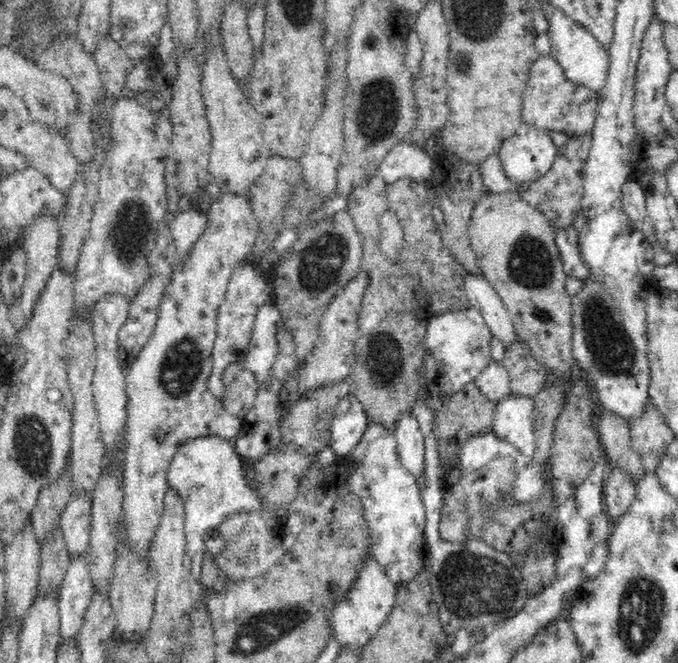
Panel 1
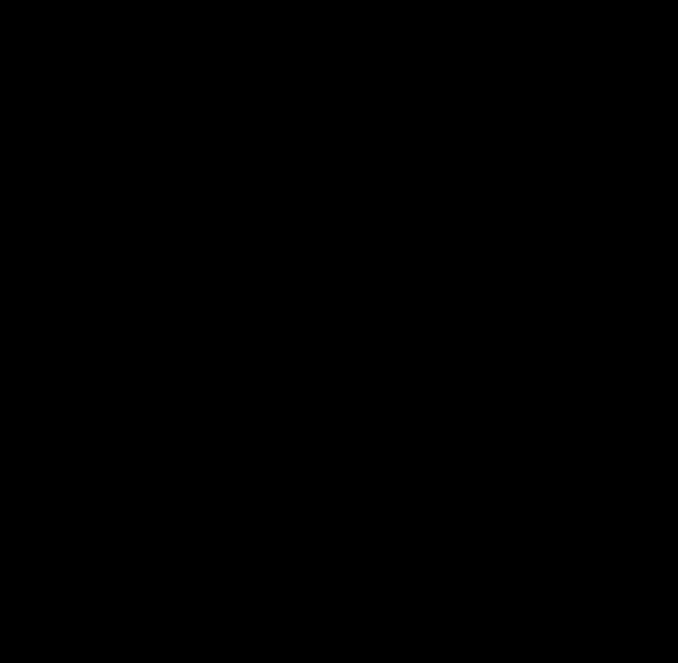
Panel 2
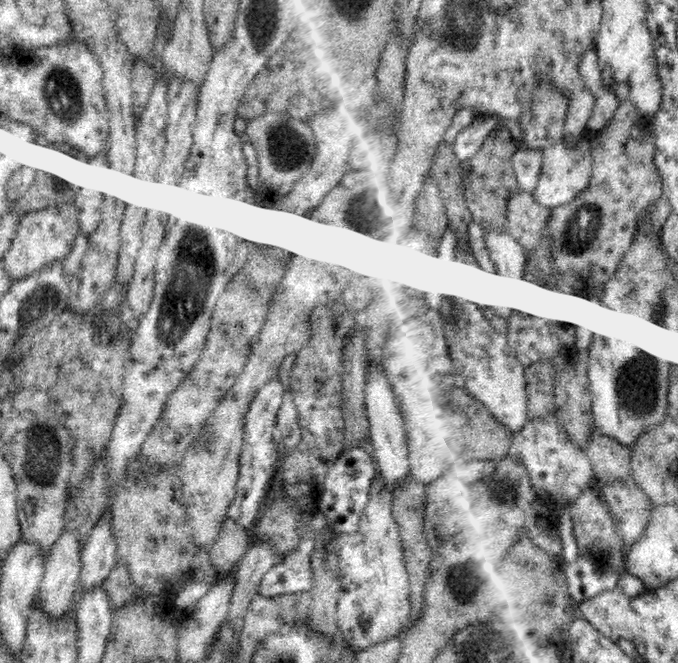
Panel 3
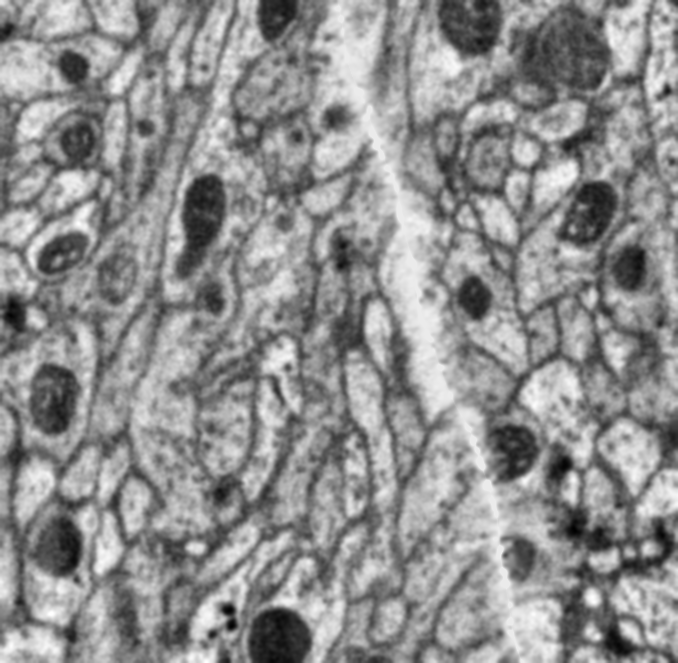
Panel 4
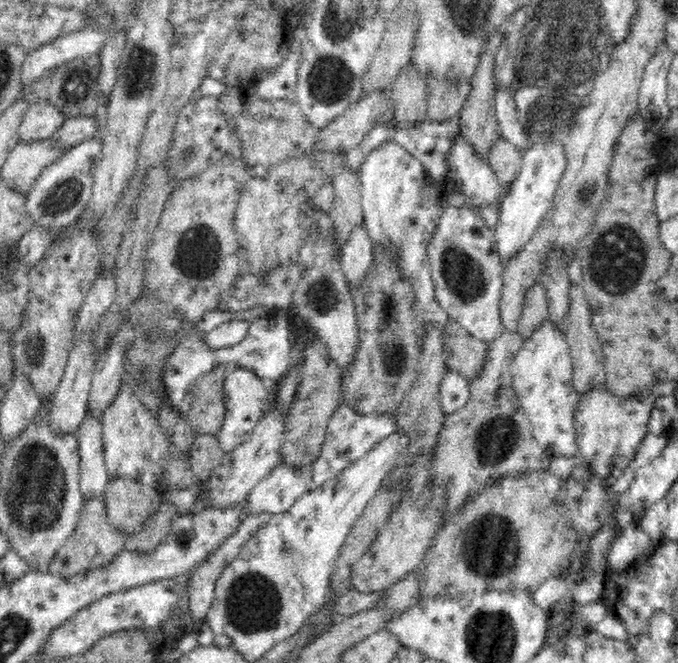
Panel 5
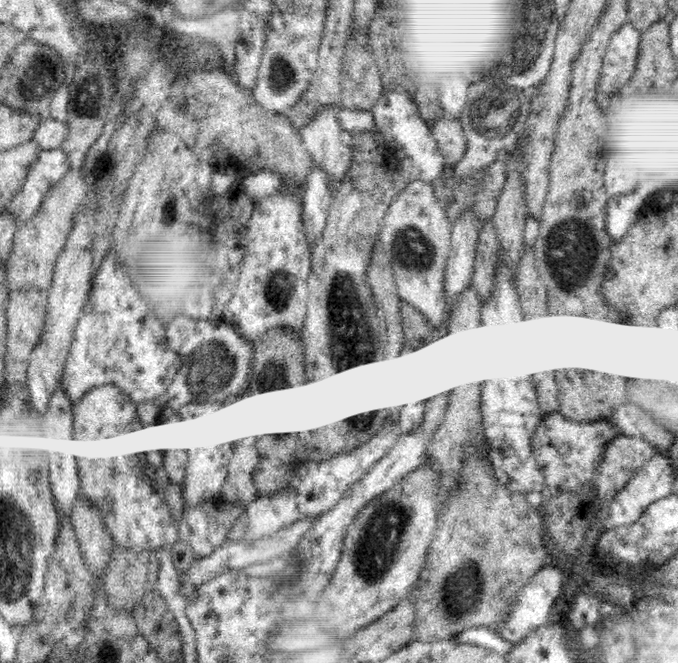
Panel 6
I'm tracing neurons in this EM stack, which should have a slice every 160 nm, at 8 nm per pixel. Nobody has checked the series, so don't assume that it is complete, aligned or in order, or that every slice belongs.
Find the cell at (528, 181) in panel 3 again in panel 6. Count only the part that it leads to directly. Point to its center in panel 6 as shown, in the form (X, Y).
(454, 89)

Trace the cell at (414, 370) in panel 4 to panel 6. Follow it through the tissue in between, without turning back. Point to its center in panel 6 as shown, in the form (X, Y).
(329, 144)

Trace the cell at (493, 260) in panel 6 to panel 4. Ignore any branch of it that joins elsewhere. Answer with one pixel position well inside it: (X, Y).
(544, 330)

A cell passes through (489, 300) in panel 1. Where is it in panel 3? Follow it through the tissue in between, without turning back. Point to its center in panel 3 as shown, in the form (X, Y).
(509, 257)

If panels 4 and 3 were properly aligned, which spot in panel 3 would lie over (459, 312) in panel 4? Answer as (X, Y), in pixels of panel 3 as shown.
(446, 351)

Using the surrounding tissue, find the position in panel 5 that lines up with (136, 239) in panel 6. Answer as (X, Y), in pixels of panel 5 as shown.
(177, 228)

